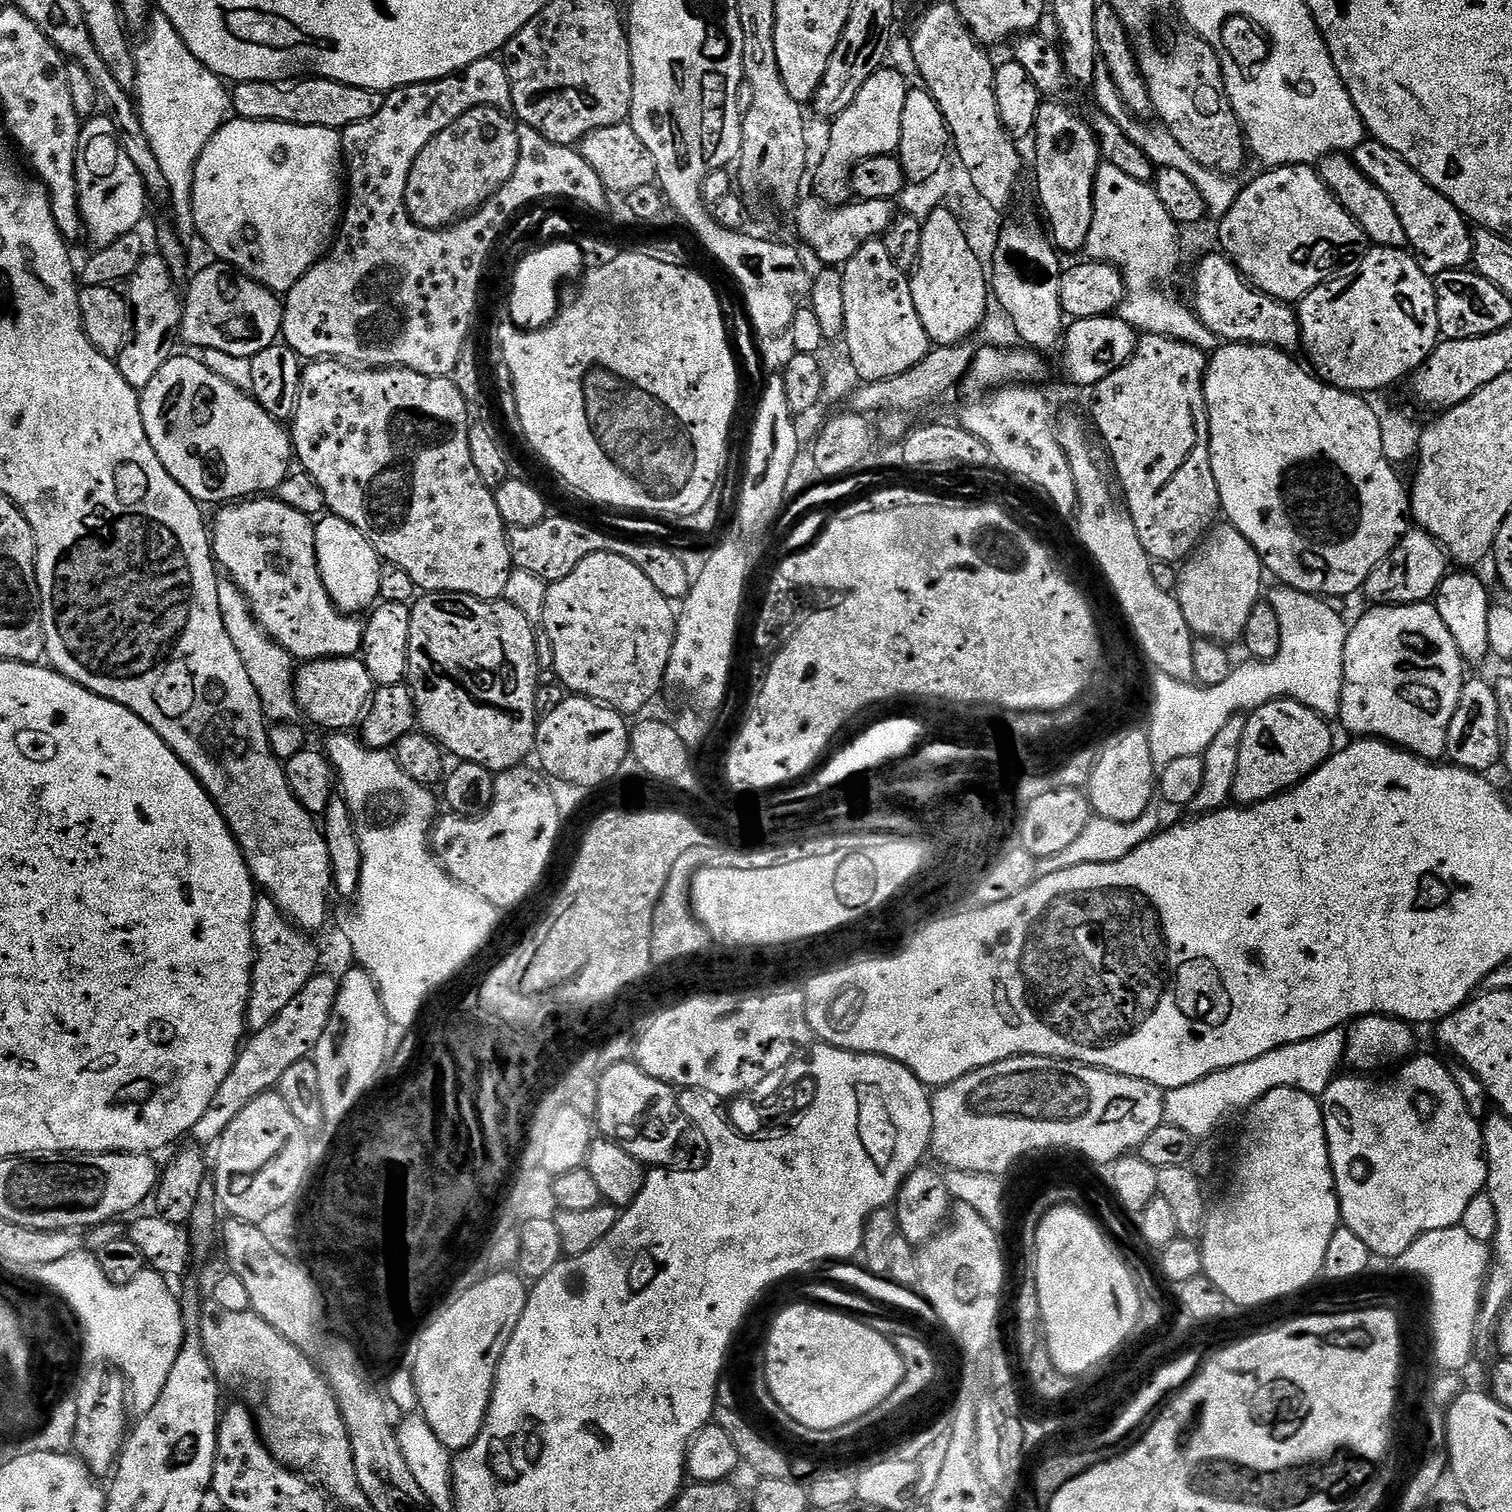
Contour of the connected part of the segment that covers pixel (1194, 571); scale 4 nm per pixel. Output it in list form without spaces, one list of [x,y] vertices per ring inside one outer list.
[[[1227,522],[1213,527],[1196,545],[1195,552],[1183,561],[1176,582],[1174,595],[1182,606],[1182,614],[1192,633],[1197,637],[1217,642],[1239,641],[1244,635],[1246,618],[1250,618],[1250,610],[1254,610],[1254,606],[1261,603],[1260,579],[1263,576],[1266,576],[1266,569],[1260,562],[1260,555],[1256,553],[1254,546],[1250,546],[1250,542],[1246,542],[1246,538],[1237,528],[1233,528]]]

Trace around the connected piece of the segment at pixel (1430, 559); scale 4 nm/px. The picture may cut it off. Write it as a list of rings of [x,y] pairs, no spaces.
[[[1410,530],[1390,550],[1390,554],[1368,575],[1362,589],[1372,606],[1395,606],[1398,604],[1427,604],[1433,599],[1444,577],[1449,575],[1449,557],[1440,543],[1430,533]]]

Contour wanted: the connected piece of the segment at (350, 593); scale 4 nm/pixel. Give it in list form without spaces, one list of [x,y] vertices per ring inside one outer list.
[[[324,514],[315,521],[315,525],[318,570],[322,586],[326,586],[326,594],[330,594],[332,605],[345,614],[367,613],[380,600],[380,555],[374,550],[374,546],[370,546],[366,534],[362,534],[358,526],[350,526],[346,518]]]

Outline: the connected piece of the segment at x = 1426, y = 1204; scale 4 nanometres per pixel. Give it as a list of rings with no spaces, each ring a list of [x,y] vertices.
[[[1416,1054],[1405,1060],[1393,1072],[1396,1073],[1386,1077],[1385,1080],[1369,1078],[1364,1074],[1337,1075],[1320,1100],[1320,1109],[1324,1111],[1326,1142],[1336,1183],[1336,1196],[1340,1200],[1340,1219],[1343,1227],[1354,1230],[1354,1234],[1358,1234],[1358,1238],[1362,1238],[1362,1242],[1366,1242],[1366,1246],[1376,1258],[1401,1256],[1422,1234],[1430,1234],[1434,1230],[1455,1228],[1461,1221],[1466,1234],[1478,1238],[1478,1242],[1488,1244],[1496,1236],[1496,1215],[1488,1195],[1481,1194],[1485,1191],[1488,1182],[1488,1163],[1484,1160],[1484,1134],[1481,1121],[1474,1114],[1470,1114],[1470,1110],[1466,1106],[1466,1098],[1462,1098],[1462,1090],[1458,1090],[1458,1082],[1454,1082],[1451,1067],[1447,1063],[1444,1065],[1442,1061],[1435,1060],[1432,1056]]]

